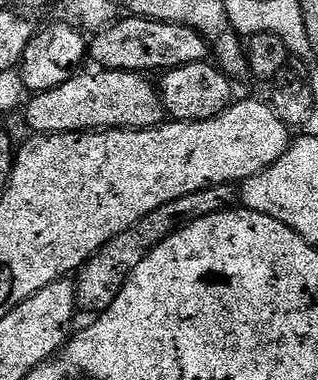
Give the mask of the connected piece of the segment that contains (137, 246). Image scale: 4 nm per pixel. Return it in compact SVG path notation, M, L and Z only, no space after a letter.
M223 183L217 187L207 187L198 193L190 193L178 201L170 201L170 205L162 205L162 209L154 209L138 224L138 229L123 231L114 237L105 247L98 249L80 269L76 277L77 308L90 312L90 315L110 309L122 293L130 273L138 269L144 258L156 248L159 243L166 241L175 231L182 227L189 227L194 221L202 217L210 217L219 211L229 210L237 202L238 191L235 186Z

